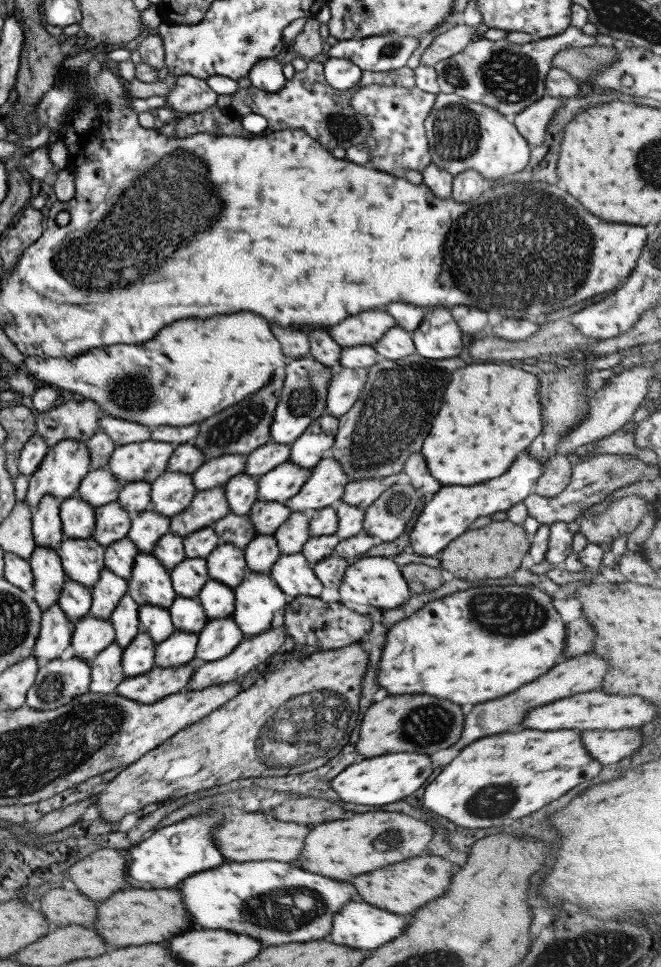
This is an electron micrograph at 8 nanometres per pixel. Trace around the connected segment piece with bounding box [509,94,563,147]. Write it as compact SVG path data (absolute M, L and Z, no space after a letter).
M543 95L533 104L510 116L510 122L515 126L521 138L529 147L539 147L544 142L545 126L553 118L555 110L562 106L563 98Z

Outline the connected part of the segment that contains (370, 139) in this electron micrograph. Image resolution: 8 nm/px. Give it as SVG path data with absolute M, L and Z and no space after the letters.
M365 85L351 95L351 108L371 126L363 143L368 151L366 166L400 178L407 170L421 173L430 164L424 120L433 106L435 95L415 86L401 88L383 85Z

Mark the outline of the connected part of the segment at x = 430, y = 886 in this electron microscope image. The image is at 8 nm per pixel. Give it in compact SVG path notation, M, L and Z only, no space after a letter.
M421 854L354 876L351 883L363 902L379 910L385 910L389 914L411 916L415 909L447 891L451 877L449 871L452 865L451 862L442 858L441 854L438 856Z

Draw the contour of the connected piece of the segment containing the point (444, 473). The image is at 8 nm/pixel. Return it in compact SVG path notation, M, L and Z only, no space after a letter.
M466 364L451 374L451 382L443 394L443 404L421 446L425 466L440 485L471 486L501 476L515 456L539 434L541 408L535 394L539 380L534 374L517 368L513 364Z

